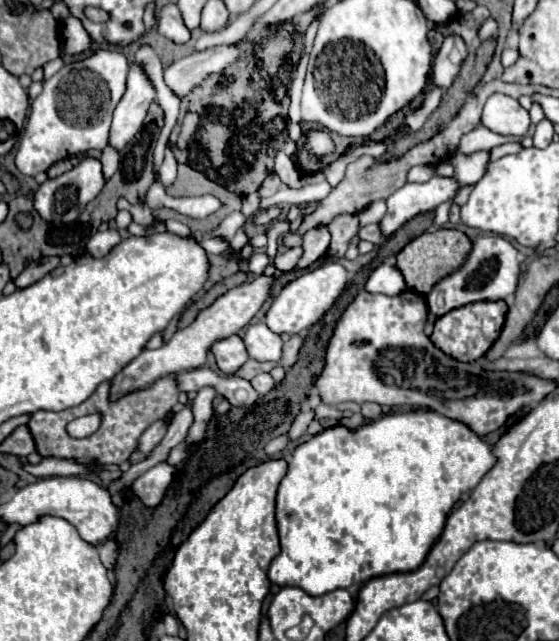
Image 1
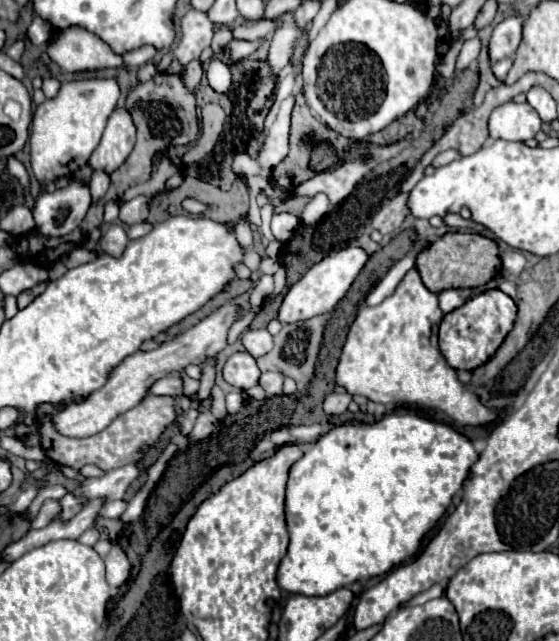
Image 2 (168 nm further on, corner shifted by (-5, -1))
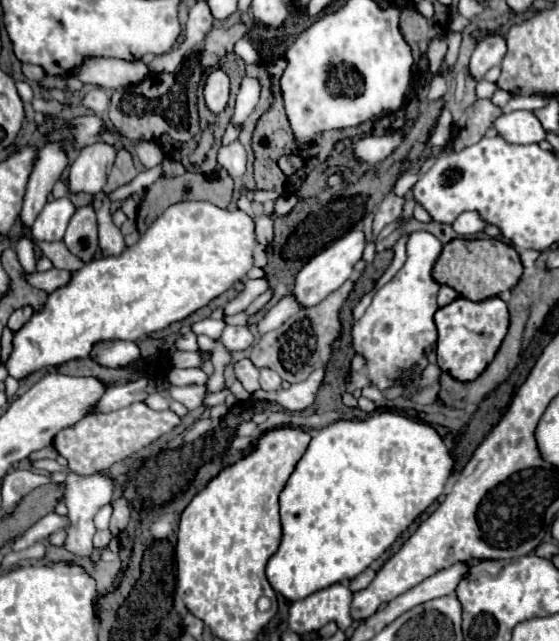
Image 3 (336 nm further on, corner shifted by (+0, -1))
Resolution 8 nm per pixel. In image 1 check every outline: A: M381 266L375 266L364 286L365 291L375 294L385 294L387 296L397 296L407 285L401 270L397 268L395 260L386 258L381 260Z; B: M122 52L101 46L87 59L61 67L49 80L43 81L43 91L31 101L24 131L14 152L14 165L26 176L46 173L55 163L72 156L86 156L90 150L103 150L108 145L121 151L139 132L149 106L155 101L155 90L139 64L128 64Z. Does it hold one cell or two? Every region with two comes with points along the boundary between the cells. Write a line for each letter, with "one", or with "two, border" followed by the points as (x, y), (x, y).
A: one
B: two, border (130, 66), (125, 80), (125, 88), (112, 111), (107, 134), (108, 144)

